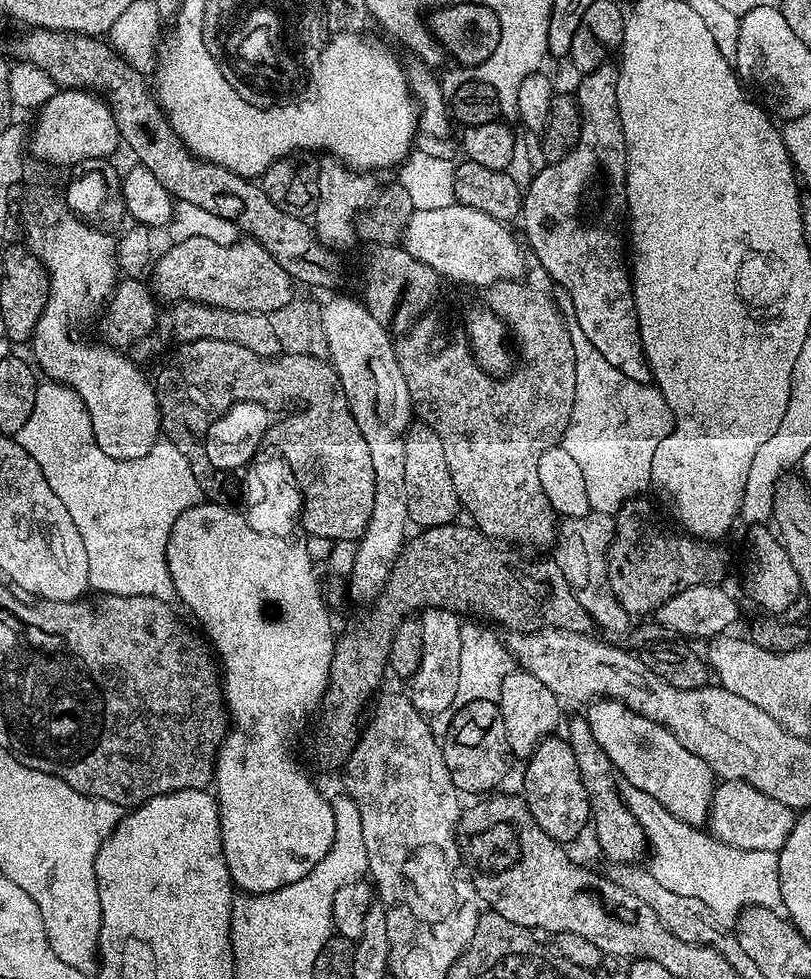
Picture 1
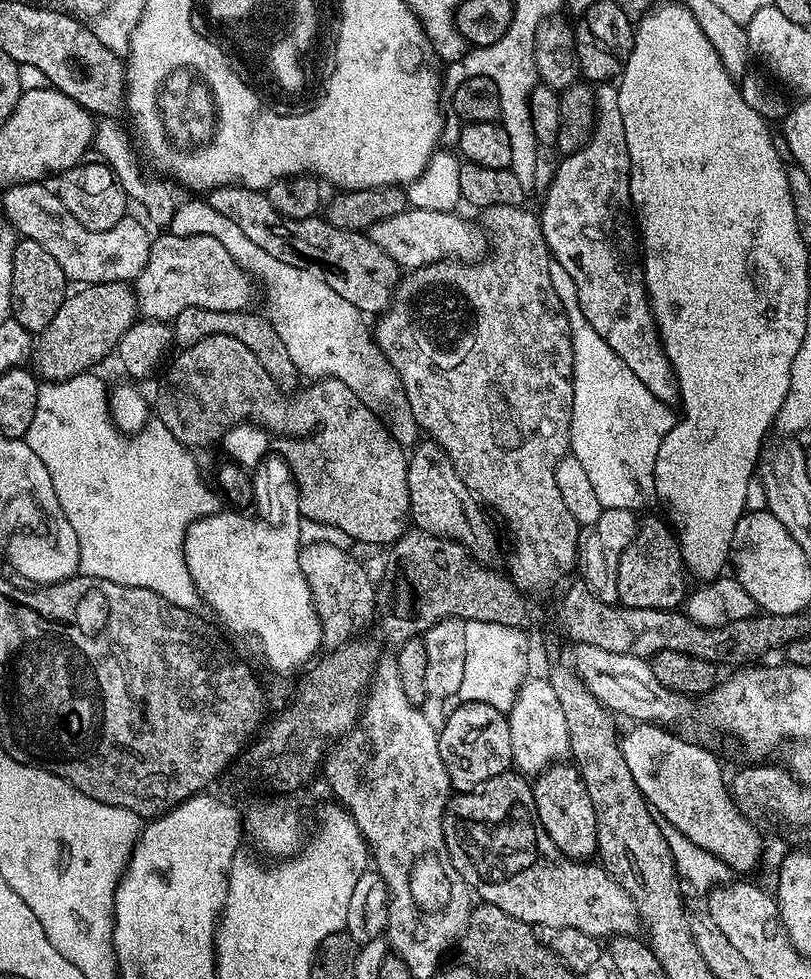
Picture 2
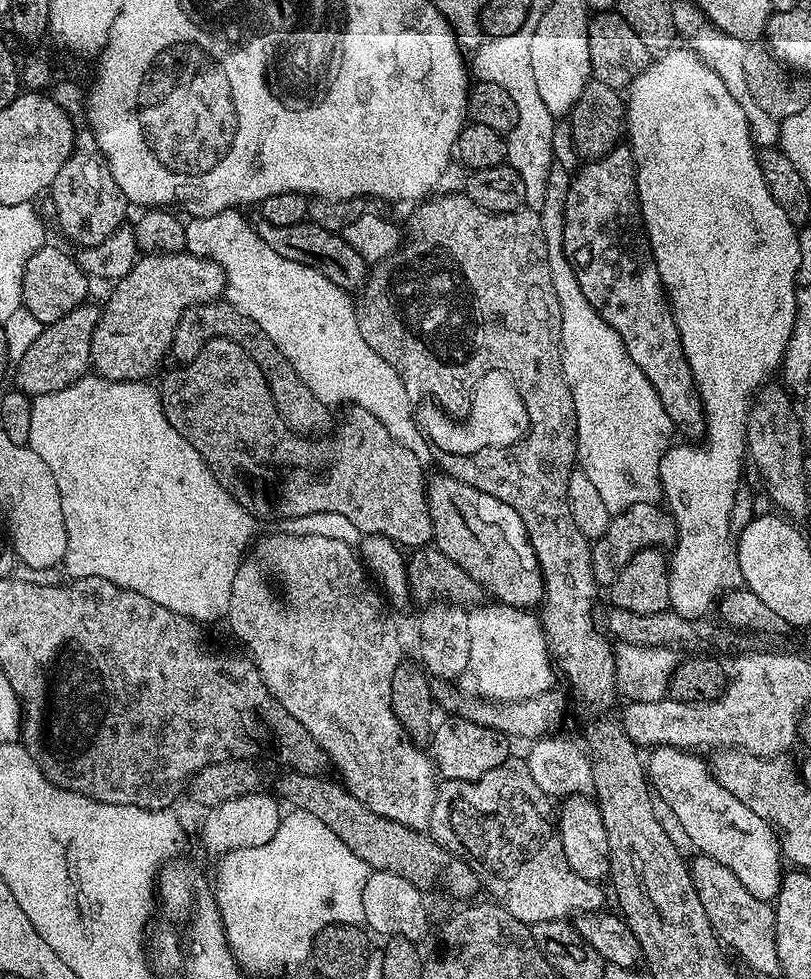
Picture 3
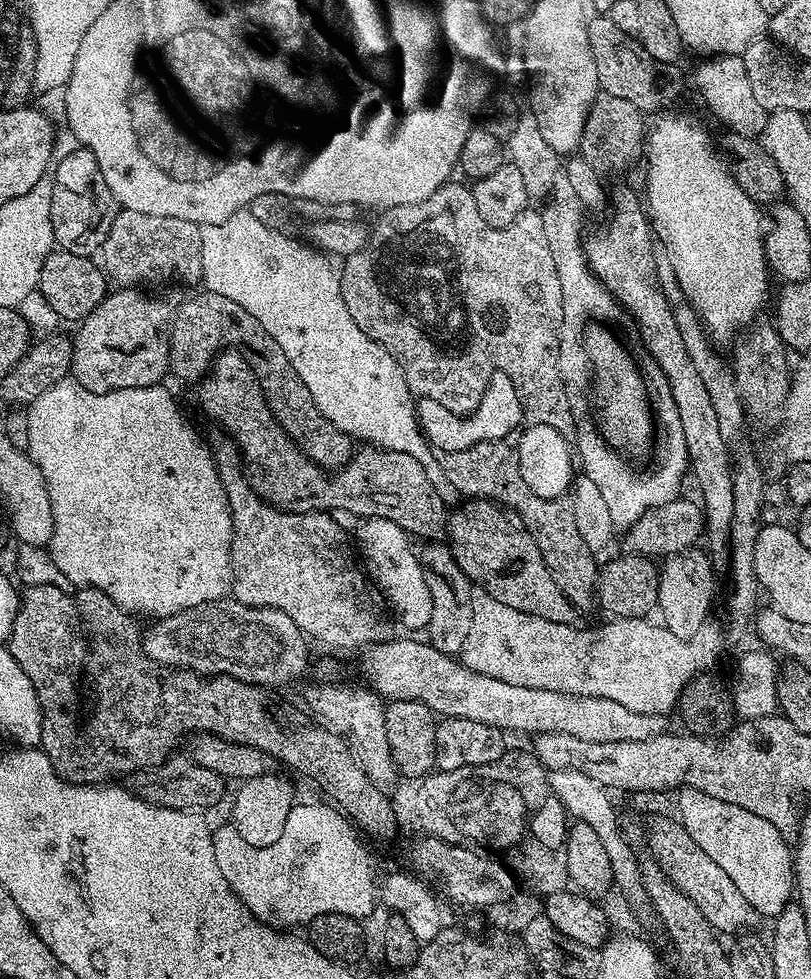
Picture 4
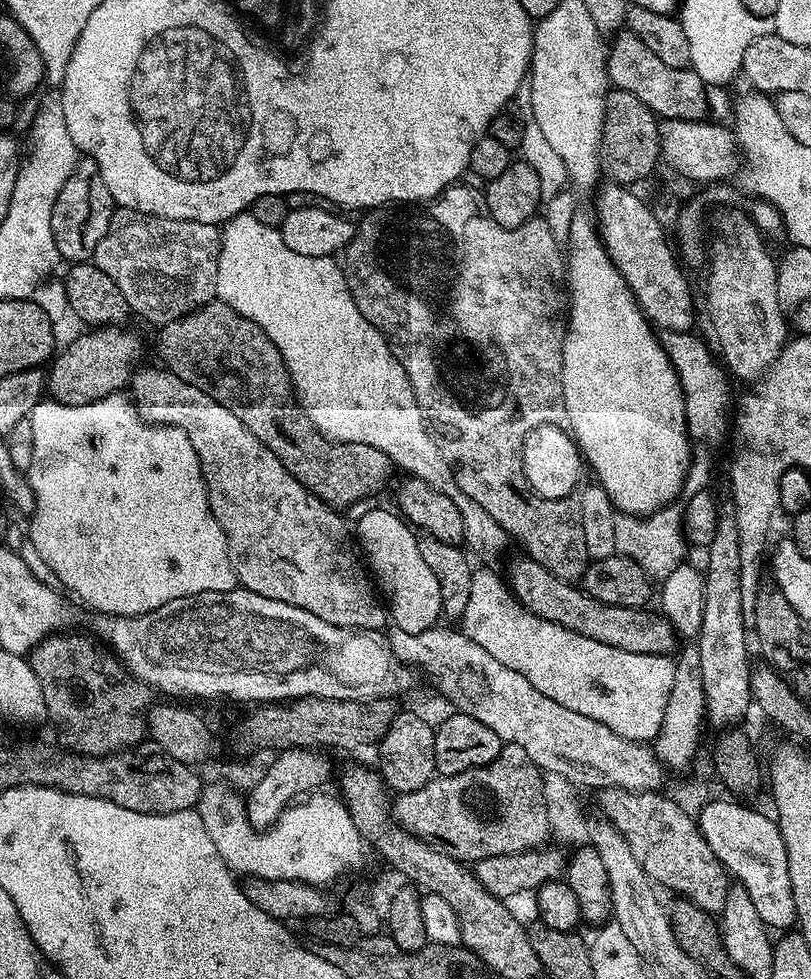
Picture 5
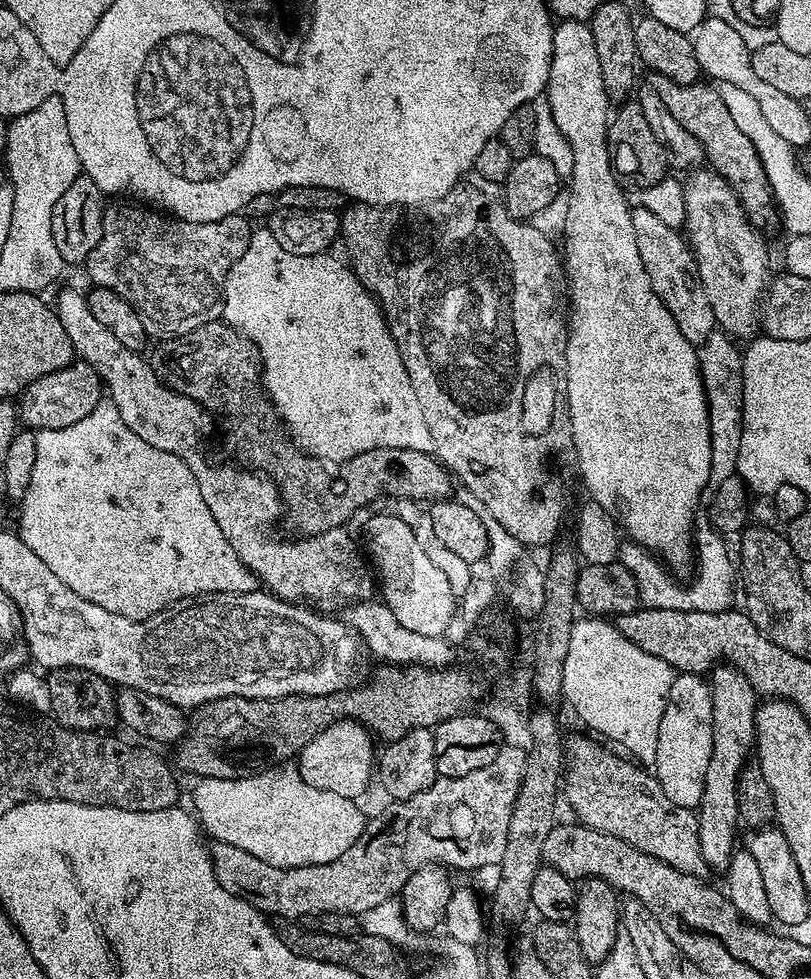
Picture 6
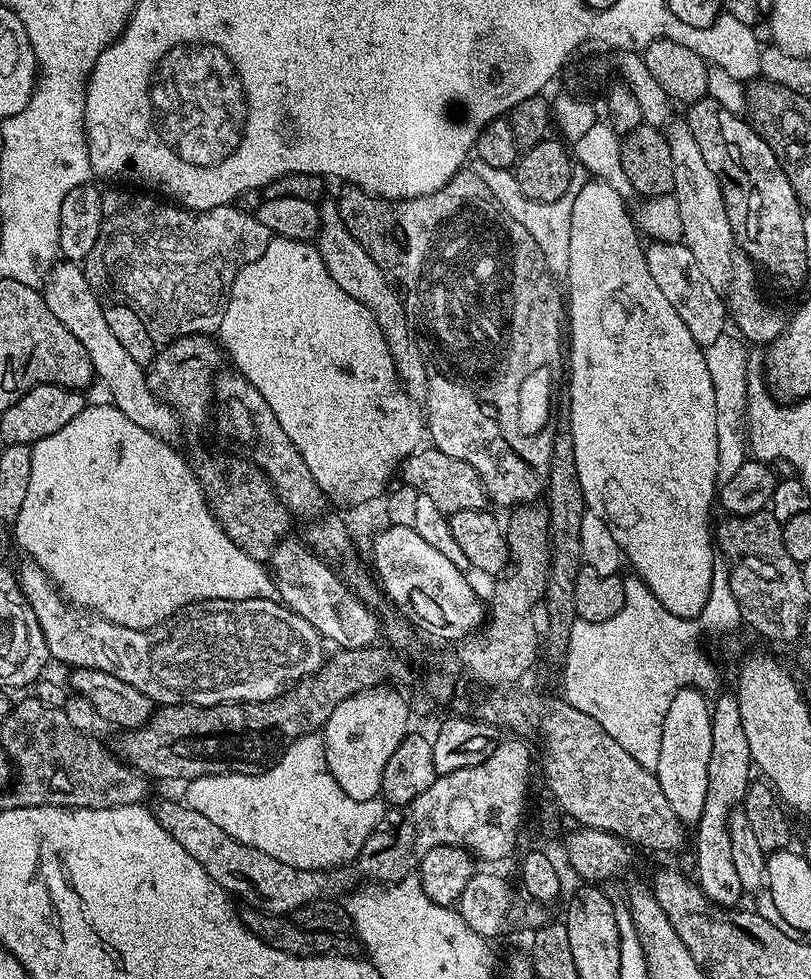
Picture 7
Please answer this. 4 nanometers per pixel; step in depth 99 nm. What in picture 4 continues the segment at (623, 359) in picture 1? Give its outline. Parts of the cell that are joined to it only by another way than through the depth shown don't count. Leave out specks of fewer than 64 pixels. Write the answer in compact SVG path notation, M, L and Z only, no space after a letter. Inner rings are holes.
M616 188L611 189L610 192L610 211L612 210L612 218L609 224L604 224L601 228L596 228L587 233L584 238L584 253L588 259L588 264L592 268L592 272L600 279L600 283L604 285L608 290L609 296L612 297L613 301L617 305L621 304L630 315L636 319L636 328L640 331L640 336L644 339L644 348L652 355L652 360L656 363L655 367L660 371L666 379L668 379L668 392L672 396L674 406L678 406L678 419L682 422L682 434L686 437L686 449L689 451L689 462L691 464L690 476L693 480L696 479L696 488L700 491L700 497L698 497L699 503L702 505L702 511L704 514L704 530L702 533L703 539L708 539L708 545L706 545L706 551L712 561L712 568L717 574L727 573L728 570L728 559L730 558L730 528L734 522L734 482L732 481L732 455L728 453L728 447L726 442L722 438L722 430L718 430L718 414L714 414L714 402L710 402L710 394L706 394L706 382L702 382L702 378L698 375L698 370L694 370L694 362L690 362L690 354L686 350L686 345L682 343L682 334L678 334L678 322L674 322L674 314L672 313L672 307L670 302L664 296L664 290L662 287L662 280L656 277L656 252L652 249L652 232L654 236L654 228L650 223L649 213L646 211L645 205L642 203L642 196L635 192L632 188Z

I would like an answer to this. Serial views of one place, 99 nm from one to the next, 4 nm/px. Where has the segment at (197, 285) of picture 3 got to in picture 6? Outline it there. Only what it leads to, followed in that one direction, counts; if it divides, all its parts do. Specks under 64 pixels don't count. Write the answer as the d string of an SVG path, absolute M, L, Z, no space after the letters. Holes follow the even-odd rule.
M83 362L67 364L54 374L46 374L29 384L18 396L18 420L28 430L58 430L82 422L90 410L102 403L102 381L91 366Z

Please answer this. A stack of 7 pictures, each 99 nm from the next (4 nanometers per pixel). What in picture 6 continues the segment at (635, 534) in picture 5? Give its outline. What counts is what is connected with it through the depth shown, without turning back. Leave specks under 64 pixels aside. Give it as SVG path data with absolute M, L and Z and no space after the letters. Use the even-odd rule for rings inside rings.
M702 508L697 509L693 525L694 568L697 568L697 570L689 588L680 588L675 578L670 576L672 575L671 571L653 553L632 541L621 541L618 562L634 575L634 580L637 582L639 588L639 600L643 607L682 609L684 611L697 612L729 611L733 605L731 602L734 598L734 574L736 575L736 566L733 557L731 560L728 556L724 540L725 537L710 522L707 511Z

